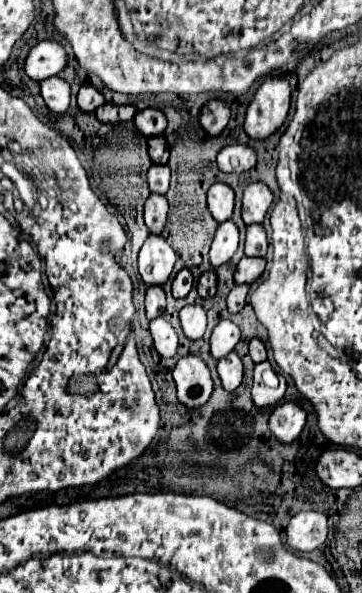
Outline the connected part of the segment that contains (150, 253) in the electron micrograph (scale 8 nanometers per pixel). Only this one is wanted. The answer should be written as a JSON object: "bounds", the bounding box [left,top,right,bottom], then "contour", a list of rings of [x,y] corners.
{"bounds":[138,234,176,286],"contour":[[[150,234],[138,254],[138,270],[146,286],[164,284],[174,268],[176,252],[160,234]]]}

